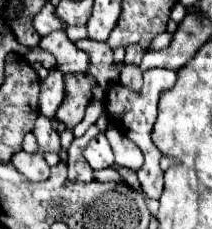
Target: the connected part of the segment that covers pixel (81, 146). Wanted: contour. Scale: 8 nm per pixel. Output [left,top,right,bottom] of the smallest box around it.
[67,125,99,183]

